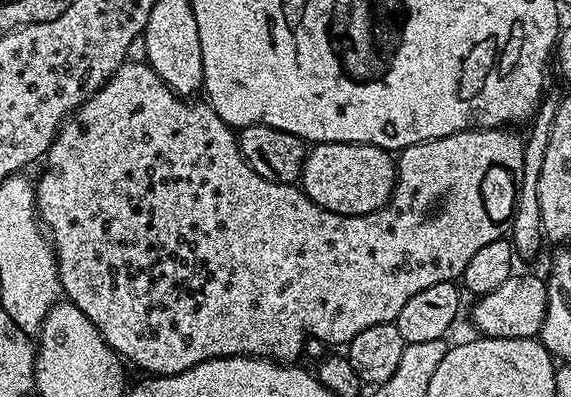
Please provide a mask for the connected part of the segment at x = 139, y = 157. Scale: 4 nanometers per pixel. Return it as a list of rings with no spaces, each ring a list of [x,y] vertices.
[[[125,60],[123,65],[118,66],[112,77],[109,78],[102,88],[98,90],[92,97],[87,97],[83,103],[73,111],[71,117],[65,120],[60,126],[60,130],[56,133],[56,137],[52,140],[52,145],[49,146],[46,154],[46,160],[43,162],[44,174],[40,178],[35,178],[35,194],[36,194],[36,215],[39,223],[46,230],[47,236],[50,238],[52,248],[55,249],[57,271],[60,276],[60,283],[63,289],[63,296],[71,301],[74,307],[78,307],[78,311],[82,311],[82,315],[86,315],[86,319],[90,319],[90,323],[94,323],[94,327],[98,327],[98,331],[104,336],[104,341],[116,353],[120,354],[121,358],[129,366],[137,365],[140,369],[145,369],[143,372],[148,375],[157,377],[165,377],[166,375],[178,375],[182,371],[186,371],[190,367],[194,367],[203,361],[210,359],[218,359],[219,357],[266,357],[269,361],[278,361],[281,363],[292,363],[297,360],[304,352],[304,343],[306,338],[315,339],[327,343],[329,346],[340,345],[347,346],[349,341],[354,339],[354,335],[358,335],[358,331],[366,331],[366,327],[374,327],[378,323],[393,323],[396,320],[398,311],[402,311],[402,306],[406,304],[406,299],[410,299],[410,295],[418,295],[418,291],[426,291],[426,287],[434,287],[434,283],[442,283],[443,281],[456,281],[463,278],[466,271],[466,263],[470,263],[470,259],[482,247],[486,247],[486,243],[494,243],[501,240],[509,232],[510,222],[512,220],[512,212],[515,210],[515,203],[518,199],[519,183],[522,179],[523,171],[523,151],[525,147],[525,138],[523,136],[512,133],[511,128],[501,127],[498,129],[467,129],[466,131],[458,131],[454,135],[446,135],[438,139],[430,139],[423,141],[417,145],[411,145],[405,149],[399,150],[396,162],[396,186],[390,195],[390,199],[383,205],[382,208],[374,210],[366,215],[358,215],[357,217],[340,217],[337,213],[325,214],[322,207],[318,207],[308,197],[305,197],[303,188],[293,187],[292,185],[284,185],[281,181],[267,181],[262,179],[262,175],[258,175],[258,171],[251,169],[248,164],[242,159],[240,148],[236,142],[237,134],[234,132],[231,125],[228,125],[218,116],[211,105],[203,100],[196,101],[185,99],[176,94],[169,85],[154,72],[150,66],[144,61]]]

